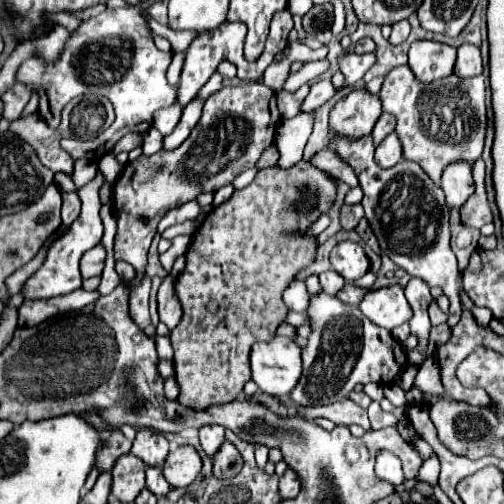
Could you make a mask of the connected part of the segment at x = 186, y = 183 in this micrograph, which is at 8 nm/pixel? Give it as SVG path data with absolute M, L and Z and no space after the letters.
M261 81L225 87L205 101L199 123L175 151L159 151L151 157L141 155L125 165L121 177L115 181L113 203L117 203L115 259L131 263L137 271L129 287L135 287L145 275L147 251L161 217L169 209L197 199L203 191L217 191L229 185L247 165L255 165L261 153L273 143L279 119L275 91Z

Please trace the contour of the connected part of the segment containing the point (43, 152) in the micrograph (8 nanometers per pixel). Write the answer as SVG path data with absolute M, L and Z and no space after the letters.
M39 115L17 119L15 125L9 127L9 131L13 131L19 139L27 141L35 149L39 161L53 173L65 173L69 177L73 175L75 161L67 155L67 151L59 147L59 131L49 129Z

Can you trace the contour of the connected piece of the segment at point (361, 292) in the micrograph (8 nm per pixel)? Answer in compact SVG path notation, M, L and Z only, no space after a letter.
M347 283L347 285L339 291L337 297L343 299L345 303L349 303L349 305L359 305L361 299L363 299L367 293L369 293L367 287L357 287L357 285L353 285L353 283Z

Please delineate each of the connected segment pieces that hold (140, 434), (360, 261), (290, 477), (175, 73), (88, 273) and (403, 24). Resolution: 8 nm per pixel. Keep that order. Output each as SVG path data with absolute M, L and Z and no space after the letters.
M139 429L131 447L131 453L141 457L147 465L161 467L167 453L169 453L169 441L159 433L151 429Z
M341 241L331 251L331 265L345 281L355 281L369 271L369 259L365 251L353 241Z
M287 469L285 475L279 479L279 495L281 495L281 499L293 499L293 497L297 497L299 489L301 489L301 483L299 483L295 471Z
M174 53L171 64L167 70L167 80L171 85L177 85L184 65L184 53Z
M97 245L97 247L89 249L89 251L81 257L81 275L83 275L83 279L101 275L103 265L105 265L105 257L107 257L107 251L105 251L103 245Z
M399 21L399 23L393 25L393 33L391 33L389 41L393 45L399 45L399 43L403 43L407 39L407 35L409 35L409 21Z

